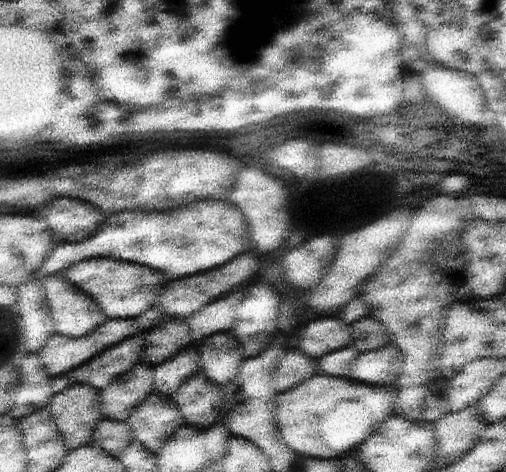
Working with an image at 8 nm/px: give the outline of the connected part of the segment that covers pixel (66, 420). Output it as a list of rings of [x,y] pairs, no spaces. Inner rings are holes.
[[[75,384],[67,391],[52,397],[48,410],[50,410],[48,420],[56,422],[54,426],[58,426],[56,430],[62,433],[61,437],[68,451],[92,445],[96,438],[96,431],[99,430],[99,424],[106,418],[103,390],[85,384]]]

